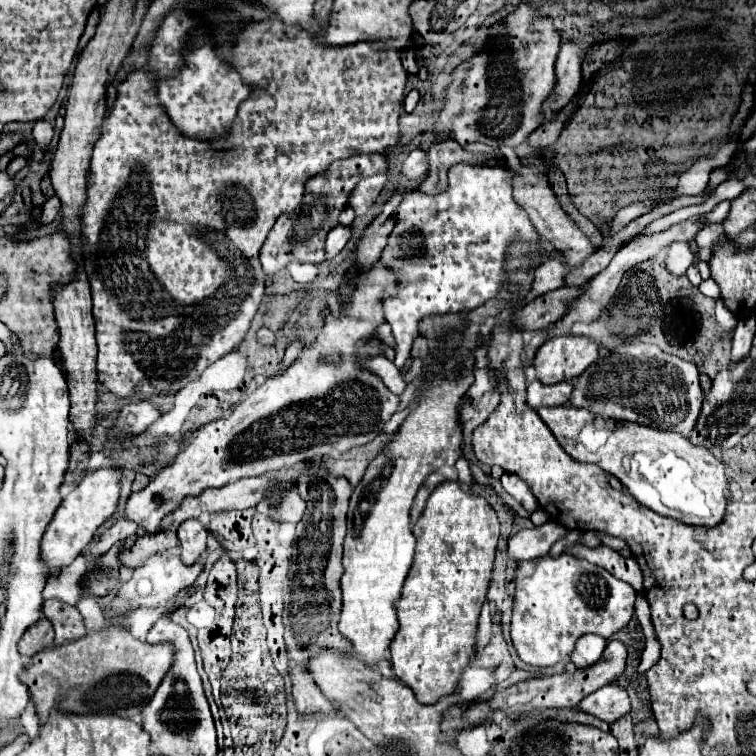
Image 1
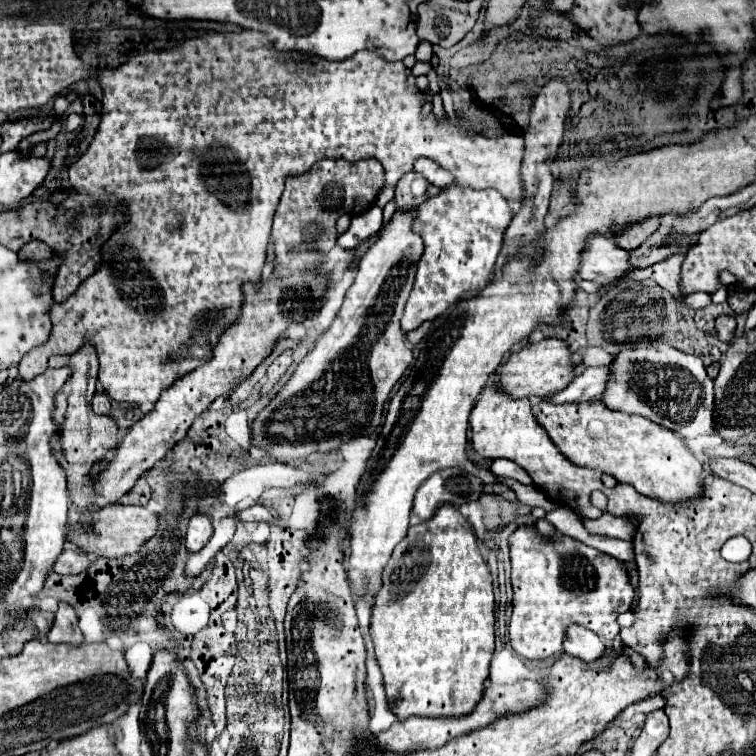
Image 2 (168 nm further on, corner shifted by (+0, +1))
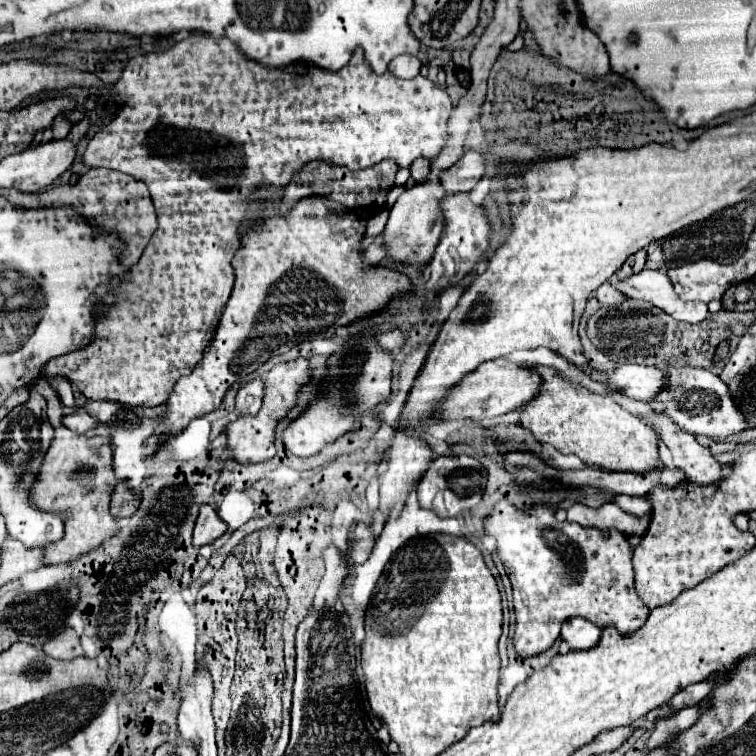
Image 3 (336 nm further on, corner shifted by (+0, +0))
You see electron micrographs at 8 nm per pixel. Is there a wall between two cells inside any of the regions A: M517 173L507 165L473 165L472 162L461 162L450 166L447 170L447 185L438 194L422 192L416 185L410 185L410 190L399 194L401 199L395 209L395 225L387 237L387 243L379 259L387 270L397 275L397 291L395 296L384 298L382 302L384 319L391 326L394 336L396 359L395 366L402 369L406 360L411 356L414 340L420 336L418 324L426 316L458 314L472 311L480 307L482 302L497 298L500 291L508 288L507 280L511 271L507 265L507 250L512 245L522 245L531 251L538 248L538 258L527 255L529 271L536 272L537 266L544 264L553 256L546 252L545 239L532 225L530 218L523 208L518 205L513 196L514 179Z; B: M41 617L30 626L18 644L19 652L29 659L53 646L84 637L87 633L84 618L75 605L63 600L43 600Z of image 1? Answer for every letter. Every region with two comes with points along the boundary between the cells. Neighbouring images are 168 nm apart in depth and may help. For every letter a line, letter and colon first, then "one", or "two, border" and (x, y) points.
A: one
B: two, border (42, 613), (51, 624), (54, 633), (52, 640), (54, 645)

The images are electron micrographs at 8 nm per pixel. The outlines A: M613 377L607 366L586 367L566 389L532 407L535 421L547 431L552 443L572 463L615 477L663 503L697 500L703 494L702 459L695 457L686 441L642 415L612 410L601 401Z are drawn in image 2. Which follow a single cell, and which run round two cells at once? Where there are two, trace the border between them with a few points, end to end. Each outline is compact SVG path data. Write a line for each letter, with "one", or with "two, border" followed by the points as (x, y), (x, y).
A: two, border (547, 400), (555, 403), (580, 402), (594, 398), (600, 400)

